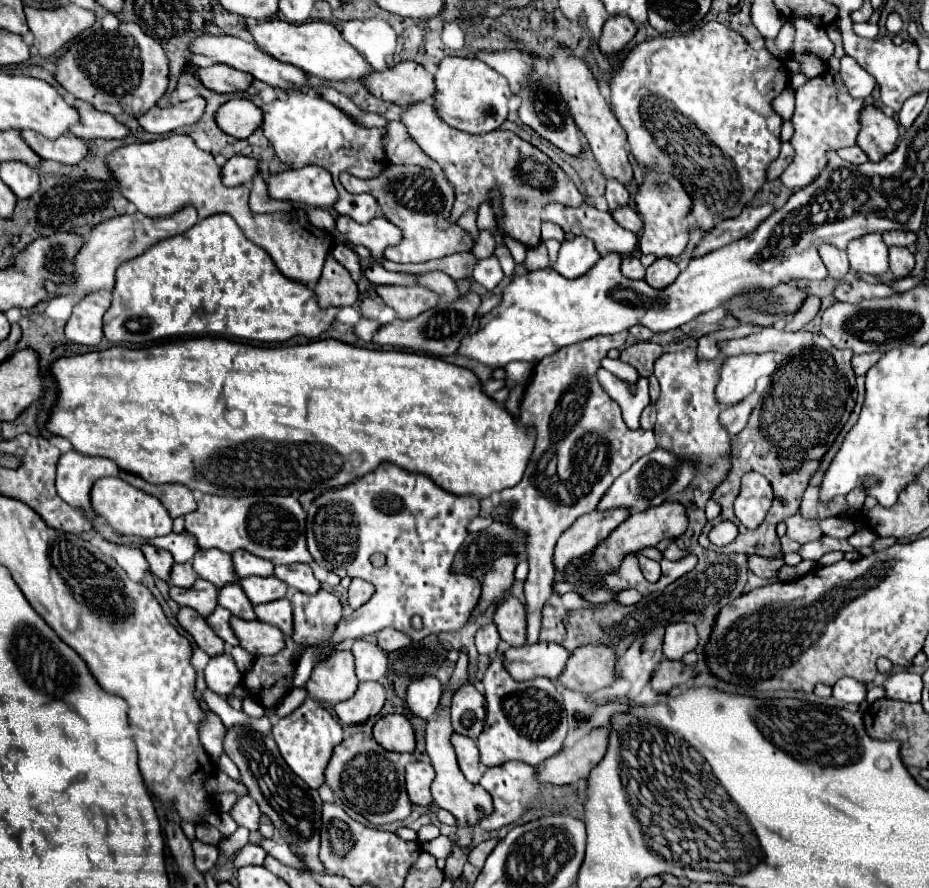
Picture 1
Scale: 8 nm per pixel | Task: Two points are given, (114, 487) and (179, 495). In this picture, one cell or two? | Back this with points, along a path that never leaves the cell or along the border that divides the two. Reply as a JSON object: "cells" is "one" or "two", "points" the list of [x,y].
{"cells":"two","points":[[119,476],[130,485],[136,487],[136,489],[141,489],[144,493],[157,497],[170,512],[173,520]]}

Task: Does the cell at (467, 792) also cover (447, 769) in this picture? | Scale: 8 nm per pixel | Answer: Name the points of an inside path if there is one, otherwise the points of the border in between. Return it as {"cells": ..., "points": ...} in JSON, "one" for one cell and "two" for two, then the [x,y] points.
{"cells":"one","points":[[455,782]]}

